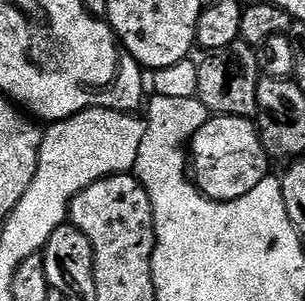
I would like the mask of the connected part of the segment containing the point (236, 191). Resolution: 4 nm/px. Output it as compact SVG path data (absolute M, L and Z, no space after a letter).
M212 116L194 134L192 178L203 194L217 202L236 200L271 173L272 159L267 154L258 127L249 118Z

